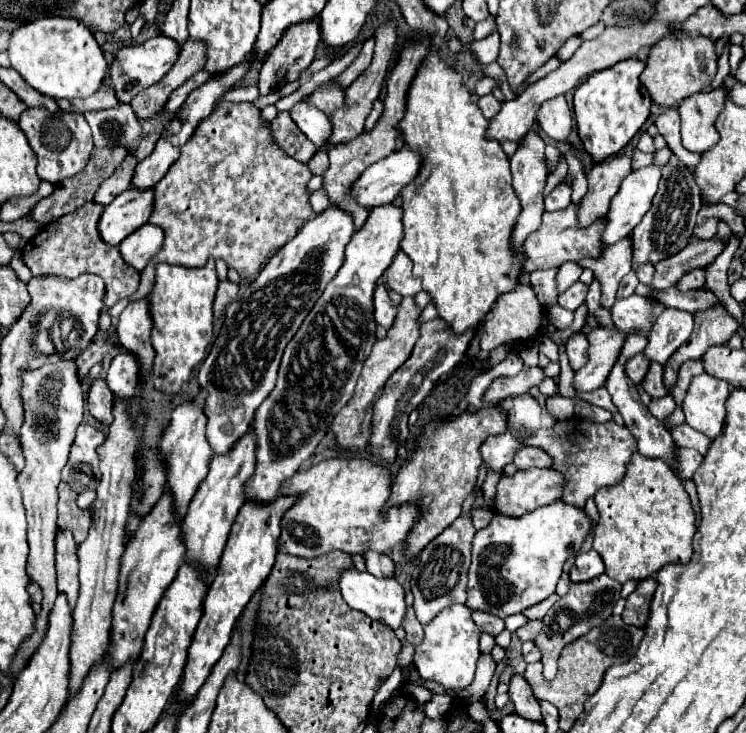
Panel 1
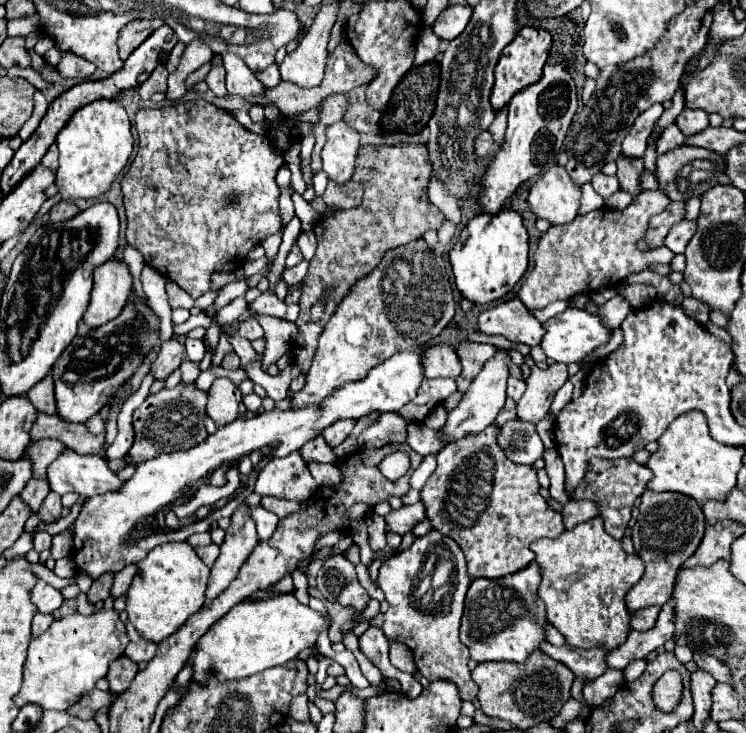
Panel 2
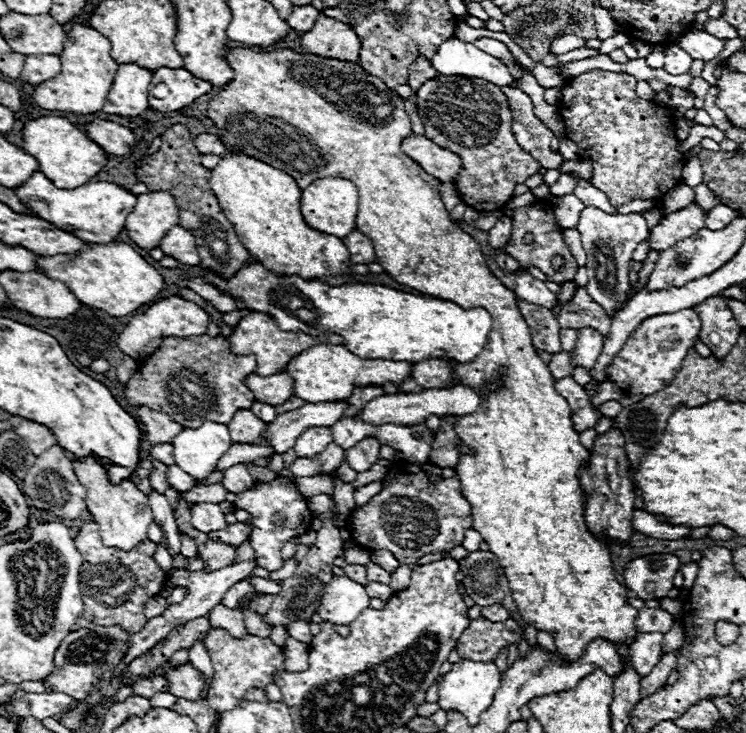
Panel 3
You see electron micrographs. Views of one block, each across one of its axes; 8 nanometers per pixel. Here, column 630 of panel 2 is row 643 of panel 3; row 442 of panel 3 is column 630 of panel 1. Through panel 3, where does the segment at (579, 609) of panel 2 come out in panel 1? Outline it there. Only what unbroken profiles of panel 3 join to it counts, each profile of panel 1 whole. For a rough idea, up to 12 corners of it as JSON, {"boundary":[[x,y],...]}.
{"boundary":[[660,458],[594,494],[594,550],[620,584],[688,564],[696,516]]}

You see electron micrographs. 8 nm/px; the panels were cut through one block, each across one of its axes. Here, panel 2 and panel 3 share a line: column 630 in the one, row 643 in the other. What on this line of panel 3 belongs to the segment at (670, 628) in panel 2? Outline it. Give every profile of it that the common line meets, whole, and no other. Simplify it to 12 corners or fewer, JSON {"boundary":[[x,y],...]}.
{"boundary":[[638,632],[630,660],[640,676],[660,662],[662,634]]}

